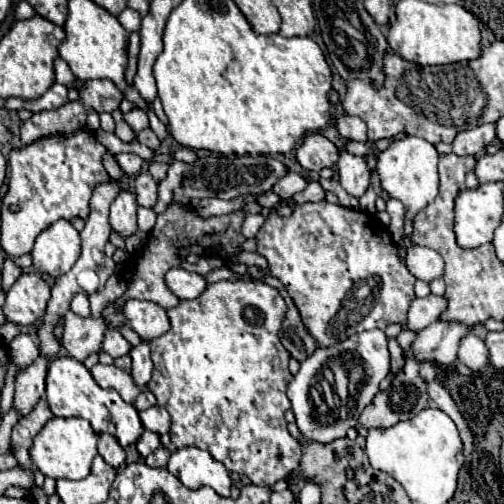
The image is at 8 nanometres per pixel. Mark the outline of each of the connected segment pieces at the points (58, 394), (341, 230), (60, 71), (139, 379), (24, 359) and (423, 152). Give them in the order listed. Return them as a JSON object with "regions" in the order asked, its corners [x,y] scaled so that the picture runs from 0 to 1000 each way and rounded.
{"regions":[[[[115,706],[95,722],[91,786],[95,786],[95,802],[99,802],[99,813],[107,825],[171,829],[183,841],[190,861],[222,857],[230,865],[230,873],[238,877],[238,885],[266,881],[286,857],[274,813],[262,802],[250,802],[230,774],[198,770],[187,758],[179,734],[163,718],[139,710],[139,706]]],[[[647,397],[611,401],[583,409],[583,425],[575,433],[560,433],[548,421],[532,425],[528,444],[512,456],[508,472],[508,500],[532,516],[536,544],[567,567],[575,591],[595,615],[603,647],[615,667],[623,667],[631,687],[663,687],[698,663],[738,651],[762,655],[778,639],[798,643],[806,635],[810,611],[821,595],[825,552],[794,520],[770,456],[730,421],[694,417]]],[[[111,115],[107,135],[111,135],[111,163],[119,163],[119,167],[139,175],[147,167],[147,147],[135,139],[135,127],[123,115]]],[[[278,675],[274,687],[258,694],[262,706],[262,750],[274,766],[290,766],[302,742],[302,714],[298,714],[298,679]]],[[[44,659],[20,679],[20,706],[36,734],[48,734],[52,726],[60,726],[75,710],[75,702],[79,702],[75,687],[67,683],[67,671],[60,663]]],[[[806,270],[802,278],[782,282],[770,298],[750,306],[750,349],[758,377],[782,393],[794,397],[806,409],[802,421],[802,456],[813,468],[817,464],[817,437],[829,421],[837,421],[869,385],[869,302],[865,294],[829,270]]]]}

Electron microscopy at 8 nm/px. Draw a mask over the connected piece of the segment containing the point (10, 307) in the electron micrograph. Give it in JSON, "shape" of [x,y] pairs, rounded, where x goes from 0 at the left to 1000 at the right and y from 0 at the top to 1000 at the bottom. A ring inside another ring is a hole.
{"shape":[[[44,544],[12,583],[12,635],[36,647],[60,647],[87,627],[99,591],[99,567],[75,544]]]}

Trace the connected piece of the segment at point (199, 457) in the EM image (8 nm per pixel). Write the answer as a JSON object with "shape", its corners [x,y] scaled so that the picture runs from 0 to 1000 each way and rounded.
{"shape":[[[389,885],[357,889],[341,897],[333,913],[333,933],[373,968],[393,972],[417,964],[437,984],[456,984],[460,948],[440,917],[425,913],[409,893]]]}

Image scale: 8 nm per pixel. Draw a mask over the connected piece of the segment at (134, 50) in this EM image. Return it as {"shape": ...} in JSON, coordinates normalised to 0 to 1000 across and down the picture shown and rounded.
{"shape":[[[258,63],[258,87],[254,87],[254,139],[250,139],[250,163],[262,167],[262,155],[270,147],[270,123],[278,103],[278,67]]]}

